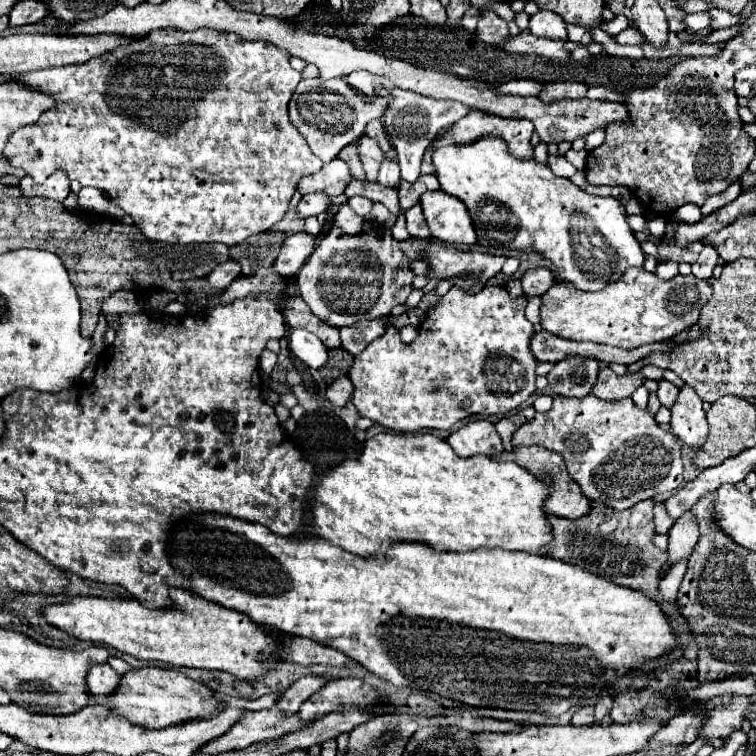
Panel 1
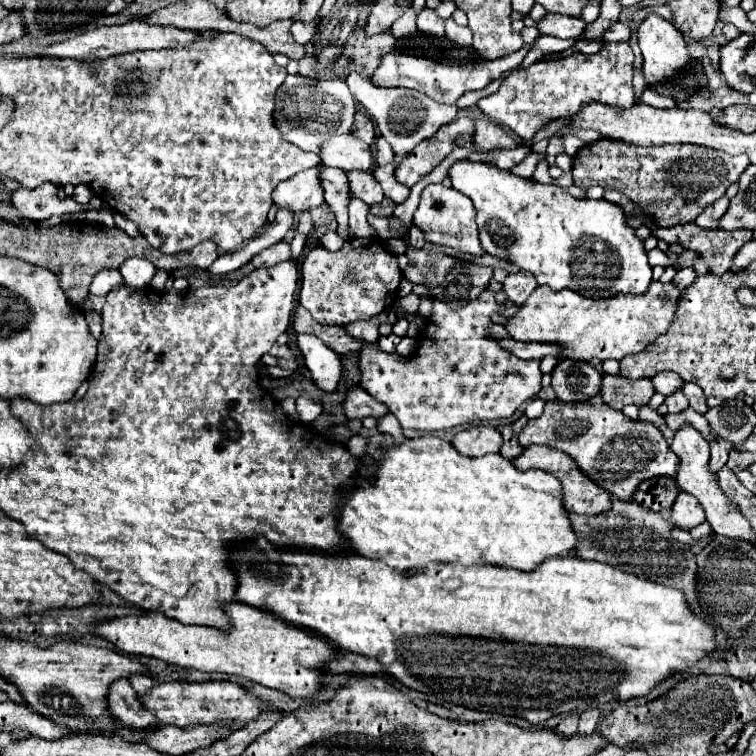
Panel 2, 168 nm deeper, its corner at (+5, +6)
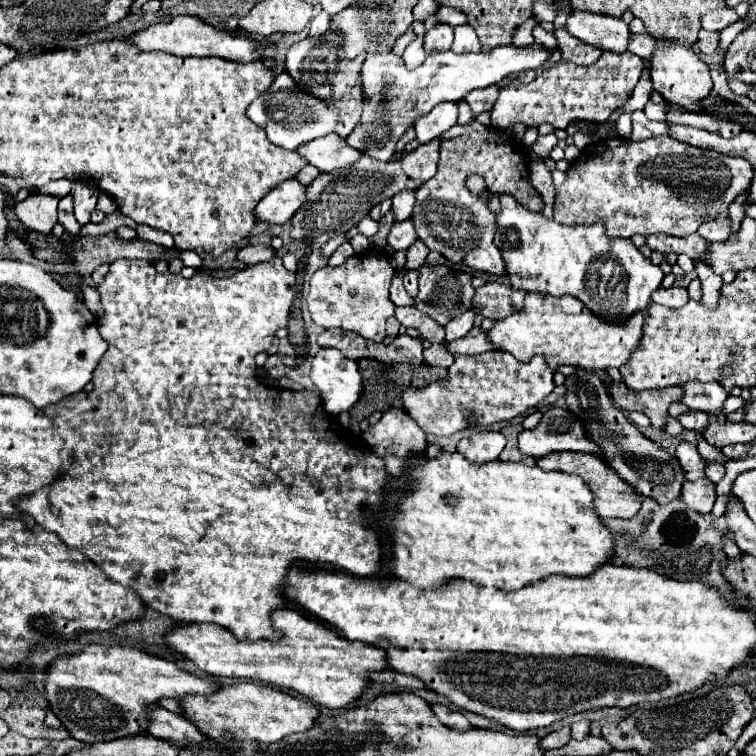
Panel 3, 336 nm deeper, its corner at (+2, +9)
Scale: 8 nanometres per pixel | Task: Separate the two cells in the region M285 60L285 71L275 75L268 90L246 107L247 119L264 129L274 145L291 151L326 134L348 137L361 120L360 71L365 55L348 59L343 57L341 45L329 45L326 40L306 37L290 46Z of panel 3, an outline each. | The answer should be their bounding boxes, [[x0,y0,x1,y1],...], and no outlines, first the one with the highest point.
[[285,37,365,139],[245,71,337,151]]

